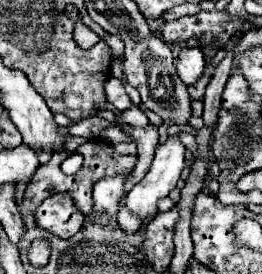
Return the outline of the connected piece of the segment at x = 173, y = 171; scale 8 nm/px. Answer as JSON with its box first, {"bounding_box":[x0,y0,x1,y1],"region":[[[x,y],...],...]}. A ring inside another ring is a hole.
{"bounding_box":[126,134,186,220],"region":[[[178,134],[168,136],[164,144],[156,146],[156,156],[148,174],[140,184],[136,184],[136,188],[132,188],[126,202],[128,208],[140,216],[140,220],[158,214],[156,202],[160,198],[166,198],[168,192],[176,188],[184,168],[184,154],[186,146],[180,142]]]}

